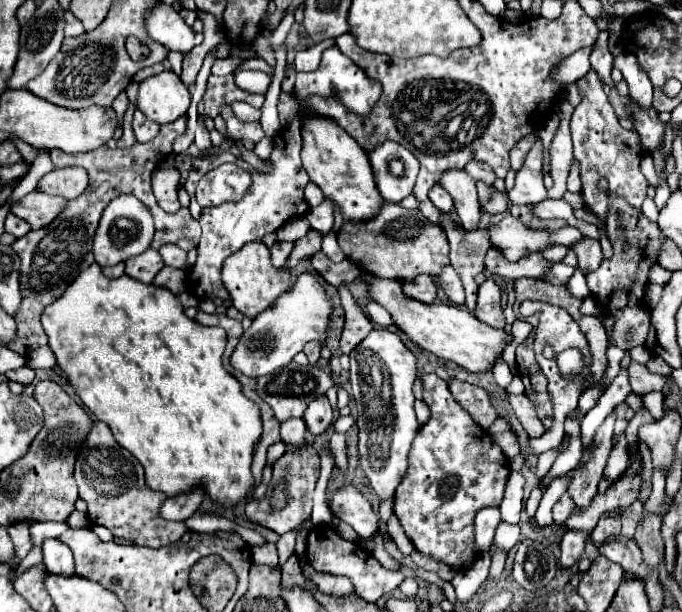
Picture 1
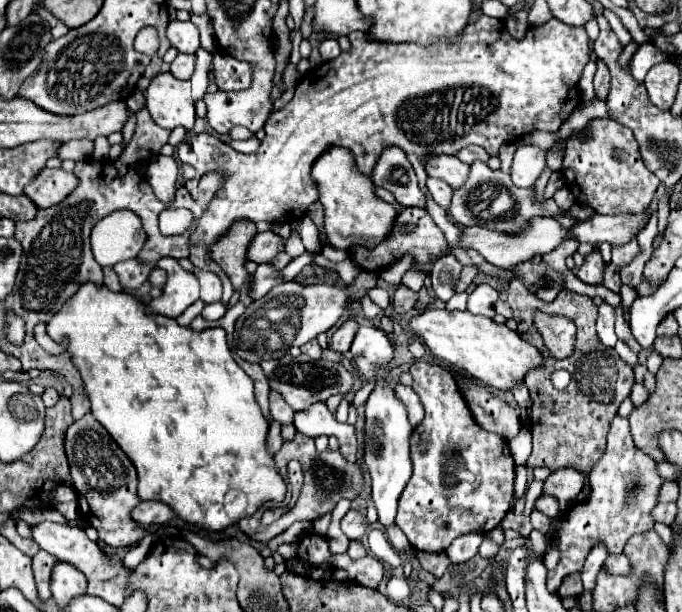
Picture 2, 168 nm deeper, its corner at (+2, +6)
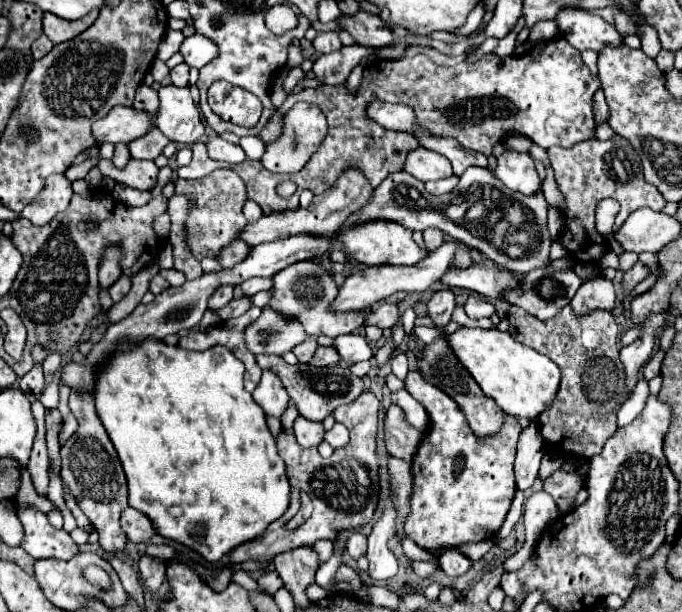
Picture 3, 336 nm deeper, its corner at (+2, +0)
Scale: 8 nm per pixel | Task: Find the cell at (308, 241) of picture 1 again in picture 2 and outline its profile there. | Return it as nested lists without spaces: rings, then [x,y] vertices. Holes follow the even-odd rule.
[[[262,264],[262,266],[258,266],[258,270],[256,270],[254,276],[252,276],[252,284],[250,284],[250,292],[248,292],[248,296],[250,296],[252,300],[262,298],[272,286],[276,286],[276,284],[280,282],[278,276],[280,276],[280,270],[272,268],[270,264]]]

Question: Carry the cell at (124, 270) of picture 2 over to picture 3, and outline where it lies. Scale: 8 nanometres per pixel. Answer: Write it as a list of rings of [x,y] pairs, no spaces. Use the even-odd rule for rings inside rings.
[[[122,274],[112,286],[110,286],[110,296],[114,302],[120,302],[126,294],[130,292],[130,278],[126,274]]]

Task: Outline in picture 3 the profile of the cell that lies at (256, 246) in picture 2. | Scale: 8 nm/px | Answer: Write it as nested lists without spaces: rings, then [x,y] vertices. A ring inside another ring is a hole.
[[[234,240],[226,248],[222,248],[218,262],[222,264],[222,268],[232,268],[238,262],[246,260],[246,254],[250,254],[250,248],[252,246],[246,246],[246,242],[242,242],[242,240]]]

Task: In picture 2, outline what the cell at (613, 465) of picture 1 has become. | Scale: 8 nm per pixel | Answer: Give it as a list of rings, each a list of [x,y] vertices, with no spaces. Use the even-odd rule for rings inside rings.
[[[622,416],[614,418],[608,432],[606,452],[592,466],[588,482],[590,482],[588,500],[574,504],[560,518],[560,526],[556,530],[560,562],[552,572],[548,572],[546,586],[550,588],[550,592],[556,592],[566,576],[582,572],[584,560],[594,546],[604,544],[608,554],[622,554],[630,536],[648,532],[654,526],[652,508],[658,504],[658,492],[664,478],[658,474],[656,462],[646,452],[636,448],[626,418]]]

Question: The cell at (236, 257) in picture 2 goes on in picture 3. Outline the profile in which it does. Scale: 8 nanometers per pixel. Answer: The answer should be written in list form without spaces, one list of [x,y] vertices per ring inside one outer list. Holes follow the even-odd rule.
[[[214,170],[206,178],[196,178],[196,180],[178,178],[174,182],[174,186],[176,186],[176,194],[196,196],[196,202],[198,202],[186,220],[186,230],[190,234],[188,246],[198,260],[202,260],[202,256],[218,256],[222,246],[228,246],[232,240],[236,240],[238,234],[242,232],[242,228],[248,224],[248,220],[244,218],[244,212],[242,212],[242,206],[248,200],[248,196],[246,196],[246,188],[236,172]]]

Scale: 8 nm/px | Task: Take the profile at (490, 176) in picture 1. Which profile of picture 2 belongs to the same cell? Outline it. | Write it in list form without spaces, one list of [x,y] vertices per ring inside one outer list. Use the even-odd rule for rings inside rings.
[[[466,146],[466,148],[462,148],[458,154],[456,154],[462,162],[466,162],[466,164],[472,164],[474,160],[482,160],[482,162],[488,162],[488,152],[484,150],[484,148],[478,148],[478,146]]]

